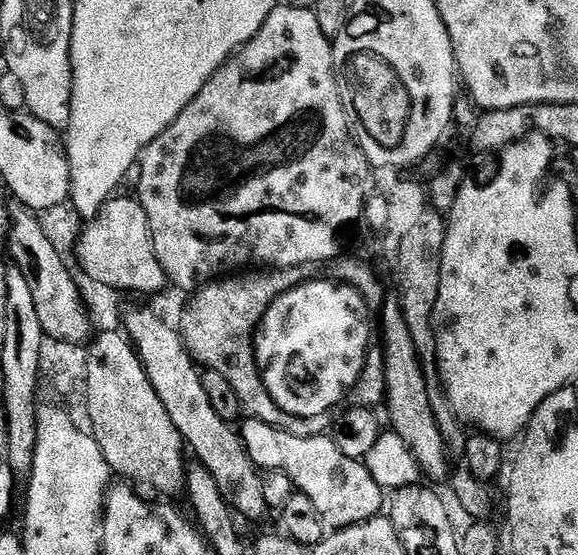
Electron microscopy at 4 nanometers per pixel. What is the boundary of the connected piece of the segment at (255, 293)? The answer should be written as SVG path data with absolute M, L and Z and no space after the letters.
M321 264L297 265L287 269L267 268L265 271L242 271L237 275L226 275L221 279L215 279L201 286L191 296L195 297L187 303L186 310L182 313L182 325L180 324L182 341L186 348L190 350L190 356L194 358L199 366L205 367L207 370L212 369L220 372L228 379L228 382L232 383L232 388L239 397L241 408L246 413L250 412L250 417L253 420L275 425L278 429L295 433L301 437L316 437L325 434L327 432L325 425L327 422L320 417L293 417L288 415L278 406L276 399L272 399L272 395L268 395L268 387L264 387L264 379L258 370L258 361L254 358L254 335L258 325L264 319L268 307L272 307L275 299L287 293L289 289L303 285L305 281L319 278L323 274L321 273L322 269Z

